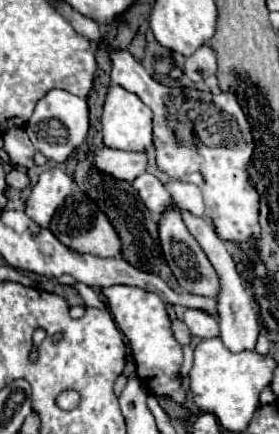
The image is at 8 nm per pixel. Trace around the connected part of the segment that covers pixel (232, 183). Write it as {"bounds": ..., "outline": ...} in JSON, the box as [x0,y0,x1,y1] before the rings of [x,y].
{"bounds":[110,50,260,242],"outline":[[[112,50],[112,72],[110,78],[114,84],[134,92],[154,114],[154,146],[156,146],[156,160],[158,168],[164,170],[170,178],[180,182],[192,182],[202,190],[204,196],[204,214],[214,222],[214,228],[222,240],[230,242],[244,242],[250,236],[260,236],[258,224],[258,192],[248,182],[246,168],[250,164],[250,156],[254,150],[252,132],[248,120],[236,102],[234,94],[230,92],[200,92],[192,88],[168,88],[148,76],[140,62],[128,50]]]}

